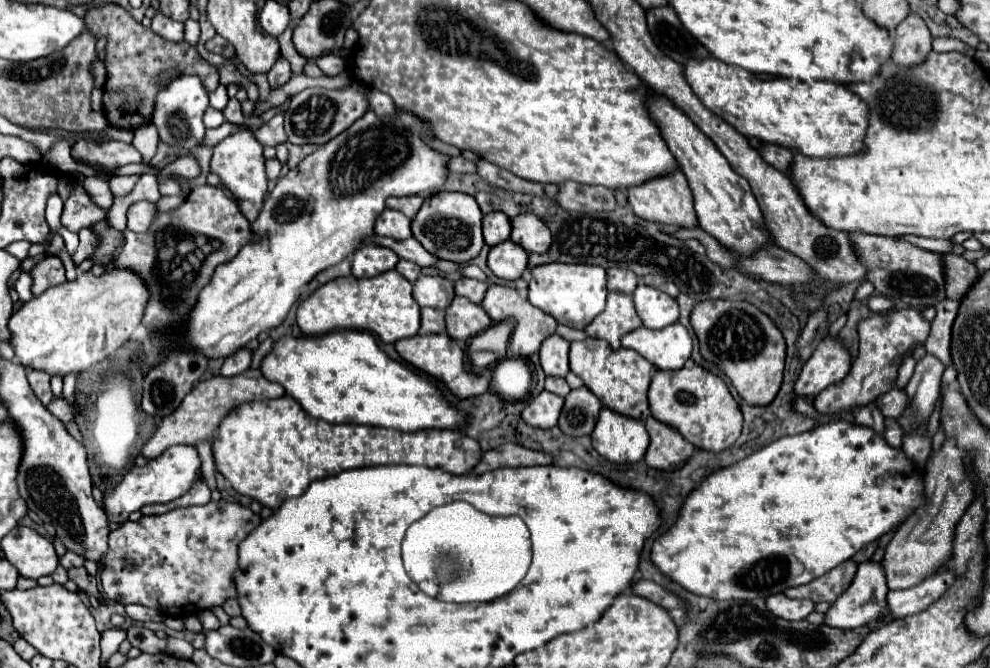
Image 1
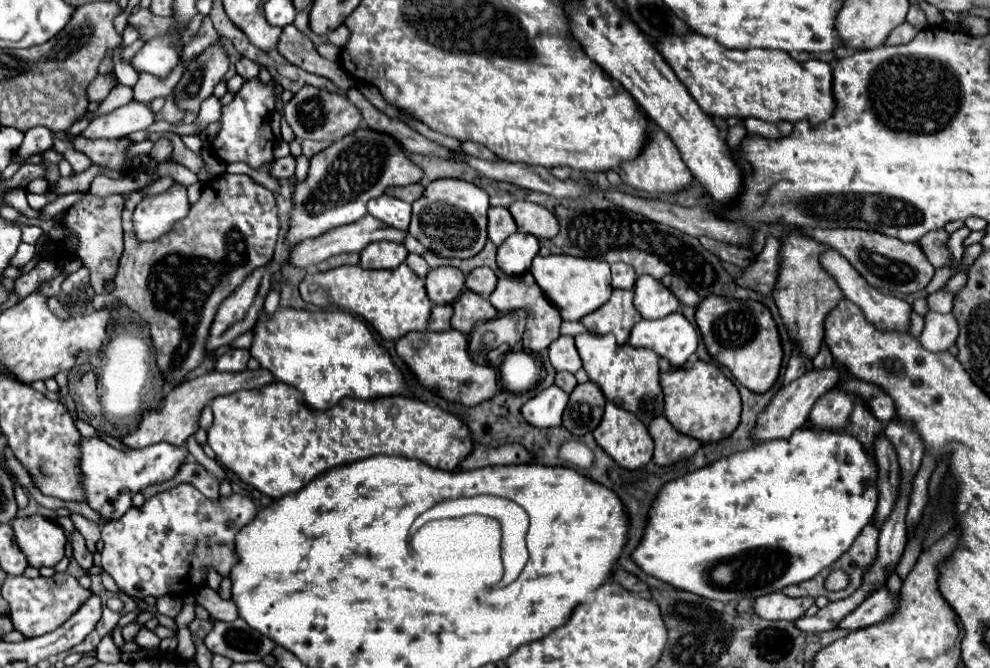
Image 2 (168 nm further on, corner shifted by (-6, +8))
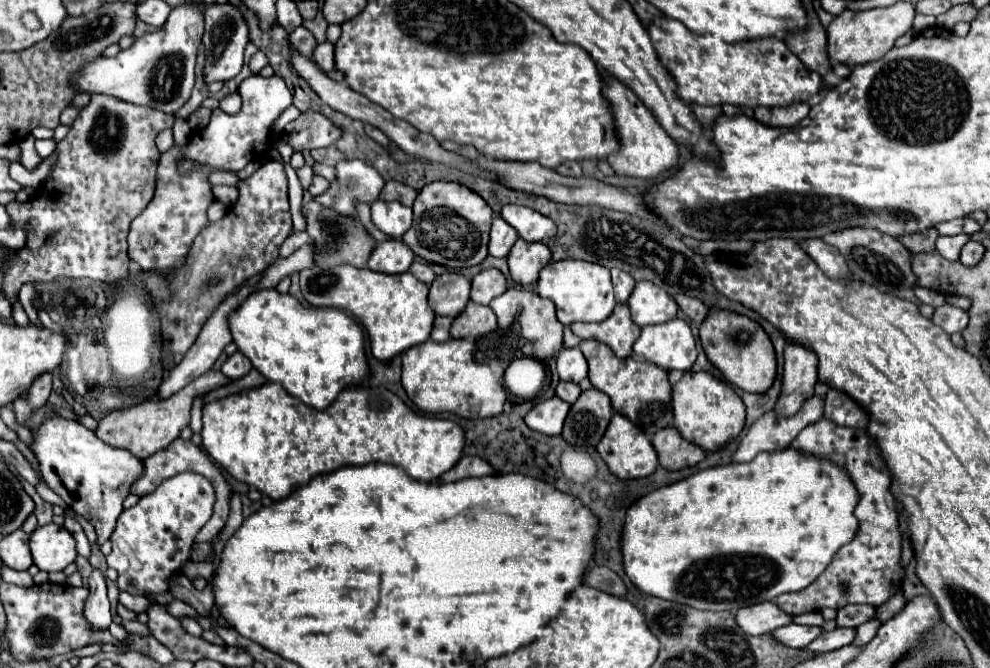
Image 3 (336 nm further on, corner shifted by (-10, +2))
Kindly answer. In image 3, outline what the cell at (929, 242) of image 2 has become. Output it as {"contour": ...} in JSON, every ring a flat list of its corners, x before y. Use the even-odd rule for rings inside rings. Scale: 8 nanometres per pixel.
{"contour":[[930,227,928,231,922,231,922,233,900,235,900,237,898,237,898,241,900,241,908,251,922,253,922,251,932,251,932,249,934,249,936,237,938,237,938,231,936,231,934,227]]}

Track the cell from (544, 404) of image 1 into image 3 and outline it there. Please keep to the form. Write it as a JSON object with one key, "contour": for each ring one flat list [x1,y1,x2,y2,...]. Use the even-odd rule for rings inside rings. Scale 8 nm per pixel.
{"contour":[[552,397,552,399,538,403,524,417,524,421,532,431,538,431,538,433,544,433,544,435,560,435,568,411,570,411,570,405,566,401]]}

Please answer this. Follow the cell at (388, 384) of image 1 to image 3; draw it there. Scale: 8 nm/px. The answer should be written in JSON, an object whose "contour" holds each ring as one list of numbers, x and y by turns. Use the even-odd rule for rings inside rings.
{"contour":[[258,289,248,295,236,311,228,315,228,327,238,351,246,355,268,381,280,383,288,393,302,399,302,403,308,403,314,409,326,409,346,385,360,385,368,377,362,329,354,321,354,317,346,315,340,309,304,307,290,293,278,293,276,289]]}

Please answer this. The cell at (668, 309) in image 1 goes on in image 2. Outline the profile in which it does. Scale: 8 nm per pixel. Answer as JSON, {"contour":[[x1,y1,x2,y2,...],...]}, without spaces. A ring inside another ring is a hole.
{"contour":[[640,275,634,285,634,305,644,319,662,319,676,313,680,301,676,301,676,295,658,279]]}

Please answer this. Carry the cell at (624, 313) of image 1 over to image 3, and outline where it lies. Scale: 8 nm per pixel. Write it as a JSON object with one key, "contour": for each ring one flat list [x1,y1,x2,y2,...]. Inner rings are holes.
{"contour":[[618,303,612,315,600,323,572,323,572,333,580,339,596,339,608,345,618,359,632,353,634,341,640,337,640,327,630,319,630,309]]}

